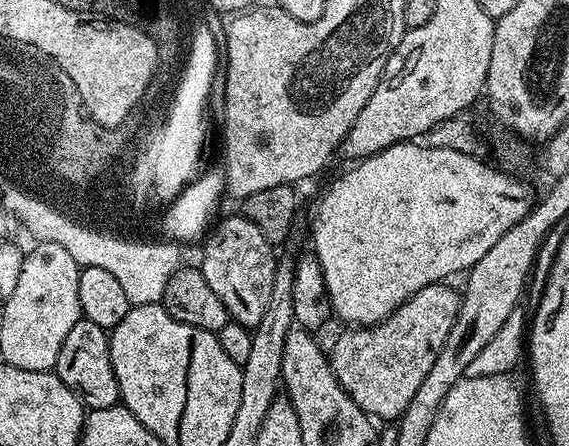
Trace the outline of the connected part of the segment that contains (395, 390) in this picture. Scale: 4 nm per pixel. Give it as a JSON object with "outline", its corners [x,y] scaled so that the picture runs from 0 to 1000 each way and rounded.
{"outline":[[[775,632],[738,648],[678,715],[608,738],[615,742],[589,765],[587,780],[578,780],[582,830],[645,933],[692,944],[717,917],[717,899],[724,899],[731,872],[738,872],[801,720],[808,661],[784,641]]]}

